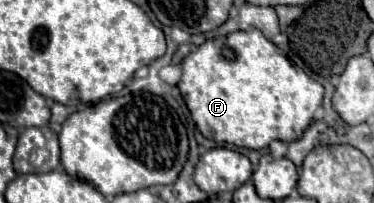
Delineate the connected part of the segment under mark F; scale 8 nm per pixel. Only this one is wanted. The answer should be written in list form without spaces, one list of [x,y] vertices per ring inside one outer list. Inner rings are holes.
[[[255,28],[209,38],[191,50],[181,62],[181,80],[177,82],[177,88],[181,90],[197,130],[205,138],[251,150],[261,150],[269,146],[271,140],[293,142],[301,138],[323,100],[323,86],[311,80],[301,68],[295,68],[287,56]]]

